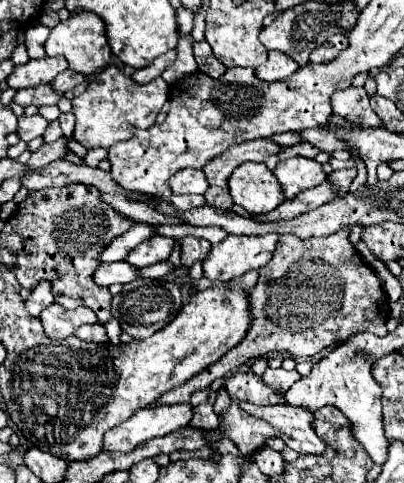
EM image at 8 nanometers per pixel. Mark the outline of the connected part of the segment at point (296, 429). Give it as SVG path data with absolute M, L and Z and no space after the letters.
M241 404L251 416L269 422L273 428L281 428L281 440L299 454L321 454L325 442L313 434L313 414L301 408L291 408L285 404L277 406L253 406Z

